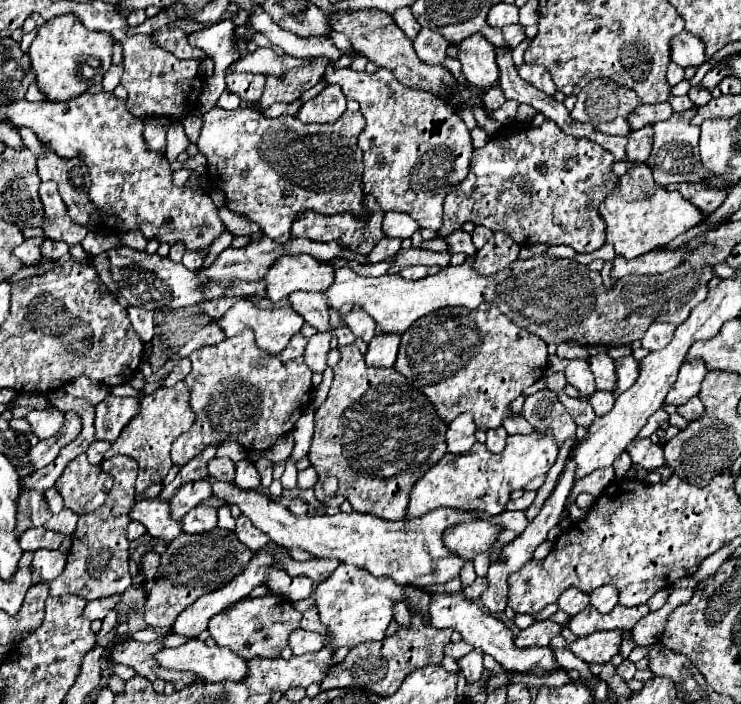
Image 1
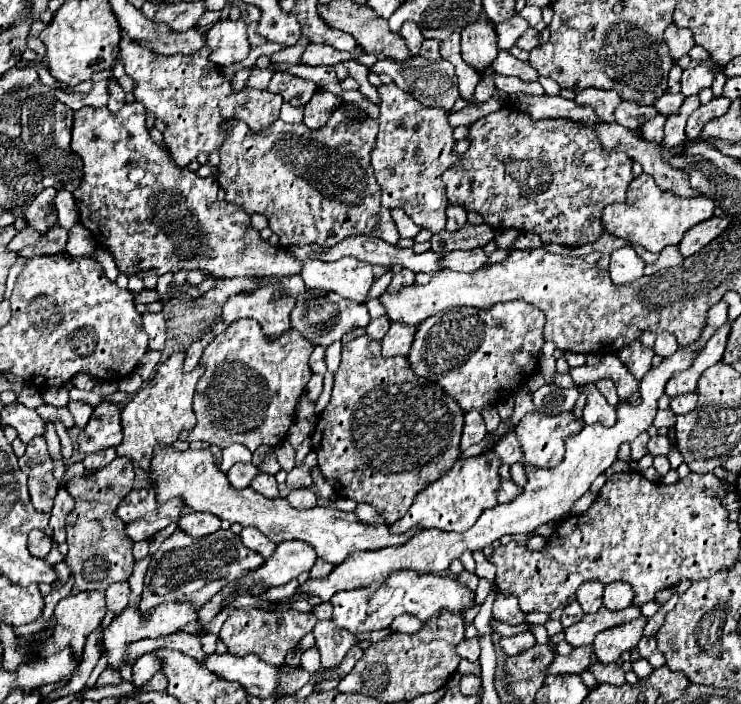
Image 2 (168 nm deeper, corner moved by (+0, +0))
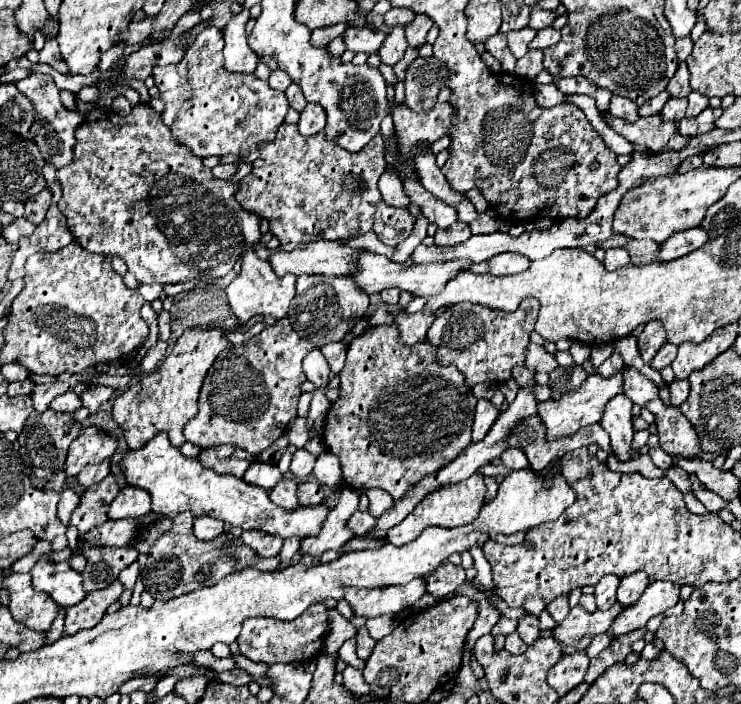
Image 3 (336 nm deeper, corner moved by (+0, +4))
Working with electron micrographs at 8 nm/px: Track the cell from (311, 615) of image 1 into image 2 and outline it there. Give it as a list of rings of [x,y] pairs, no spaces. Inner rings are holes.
[[[332,620],[316,622],[312,634],[322,656],[322,666],[336,666],[344,658],[344,654],[358,642],[350,632],[336,628]]]

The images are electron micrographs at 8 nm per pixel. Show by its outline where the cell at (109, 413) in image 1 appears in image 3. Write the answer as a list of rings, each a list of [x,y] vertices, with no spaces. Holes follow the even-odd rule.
[[[88,426],[82,430],[82,434],[70,444],[68,458],[66,458],[66,474],[76,476],[84,466],[98,464],[106,458],[110,458],[116,450],[116,438],[106,434],[100,428]]]

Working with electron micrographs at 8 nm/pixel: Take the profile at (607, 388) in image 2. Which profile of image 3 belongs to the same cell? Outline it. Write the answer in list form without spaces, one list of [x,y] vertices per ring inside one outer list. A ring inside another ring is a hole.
[[[612,354],[608,360],[604,360],[600,366],[598,366],[598,374],[600,376],[604,376],[604,378],[608,378],[608,376],[614,376],[616,372],[620,372],[622,370],[622,366],[624,366],[624,362],[622,362],[622,356],[620,354]]]

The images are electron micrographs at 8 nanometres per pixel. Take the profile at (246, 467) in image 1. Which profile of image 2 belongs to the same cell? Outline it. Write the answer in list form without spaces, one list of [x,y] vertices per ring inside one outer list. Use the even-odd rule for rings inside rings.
[[[260,472],[258,478],[254,478],[254,482],[250,484],[250,488],[254,488],[256,492],[260,492],[260,494],[264,494],[264,496],[268,496],[268,498],[276,498],[276,496],[280,494],[274,476],[264,474],[264,472]]]

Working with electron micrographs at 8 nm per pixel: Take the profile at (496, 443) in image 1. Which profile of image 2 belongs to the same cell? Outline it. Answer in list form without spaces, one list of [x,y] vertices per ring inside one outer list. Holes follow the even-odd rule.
[[[510,432],[510,436],[502,438],[502,442],[498,442],[498,446],[494,446],[494,452],[502,458],[504,464],[516,464],[522,460],[522,452],[520,452],[520,446],[518,446],[518,440],[516,436]]]

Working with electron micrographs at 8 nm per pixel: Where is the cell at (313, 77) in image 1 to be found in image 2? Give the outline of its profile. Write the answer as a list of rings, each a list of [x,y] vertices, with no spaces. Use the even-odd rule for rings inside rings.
[[[274,72],[268,90],[274,92],[274,94],[280,94],[292,106],[302,106],[316,92],[316,84],[312,80],[306,80],[306,78],[300,78],[300,76]]]

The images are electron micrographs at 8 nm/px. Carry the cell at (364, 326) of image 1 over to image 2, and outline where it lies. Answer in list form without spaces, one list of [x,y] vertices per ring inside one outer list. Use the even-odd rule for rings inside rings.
[[[306,292],[302,298],[298,298],[296,308],[292,310],[292,322],[294,322],[294,328],[300,334],[304,334],[312,344],[330,346],[332,342],[340,340],[350,330],[366,328],[370,322],[370,314],[364,304],[344,300],[334,292]]]

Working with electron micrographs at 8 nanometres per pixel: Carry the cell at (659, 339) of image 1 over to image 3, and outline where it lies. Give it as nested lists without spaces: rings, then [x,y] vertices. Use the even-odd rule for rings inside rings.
[[[666,342],[666,344],[656,352],[656,356],[654,356],[654,360],[650,362],[650,366],[660,372],[662,368],[670,366],[670,364],[674,362],[674,358],[676,358],[676,346],[670,344],[670,342]]]

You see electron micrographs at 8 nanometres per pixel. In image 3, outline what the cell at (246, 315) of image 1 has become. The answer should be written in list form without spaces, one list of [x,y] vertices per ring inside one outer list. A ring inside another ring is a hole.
[[[254,246],[246,248],[240,258],[242,258],[240,272],[226,288],[230,306],[232,306],[232,312],[234,312],[236,320],[238,320],[238,324],[250,320],[256,314],[272,316],[272,318],[284,318],[288,314],[290,302],[292,302],[292,298],[296,294],[296,276],[294,274],[286,274],[284,278],[276,276],[272,266],[270,266],[270,262],[260,260],[256,256],[256,248]]]

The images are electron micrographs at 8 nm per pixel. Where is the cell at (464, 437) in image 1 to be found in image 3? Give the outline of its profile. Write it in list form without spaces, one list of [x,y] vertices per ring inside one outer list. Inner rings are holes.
[[[478,400],[478,406],[476,406],[476,416],[474,416],[474,426],[472,426],[472,440],[478,442],[482,440],[490,426],[496,422],[500,410],[496,406],[492,406],[490,400]]]

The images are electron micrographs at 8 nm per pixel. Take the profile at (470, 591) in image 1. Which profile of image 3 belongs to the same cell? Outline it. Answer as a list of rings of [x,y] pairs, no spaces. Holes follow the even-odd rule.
[[[446,562],[446,564],[440,566],[438,570],[434,570],[430,576],[426,576],[426,590],[428,590],[432,596],[442,598],[442,596],[450,594],[452,590],[456,590],[464,580],[466,580],[464,568]]]

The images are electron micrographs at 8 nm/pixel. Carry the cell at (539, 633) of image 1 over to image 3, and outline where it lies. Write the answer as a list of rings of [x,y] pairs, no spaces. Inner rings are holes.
[[[514,632],[514,634],[508,634],[508,636],[506,636],[504,648],[506,648],[510,654],[522,654],[528,646],[526,646],[526,644],[522,642],[522,638],[518,638],[518,634]]]

